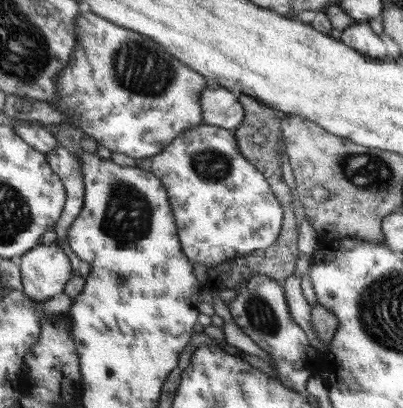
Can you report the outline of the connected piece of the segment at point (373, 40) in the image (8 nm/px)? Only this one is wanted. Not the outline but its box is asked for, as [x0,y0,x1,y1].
[340,21,387,59]

